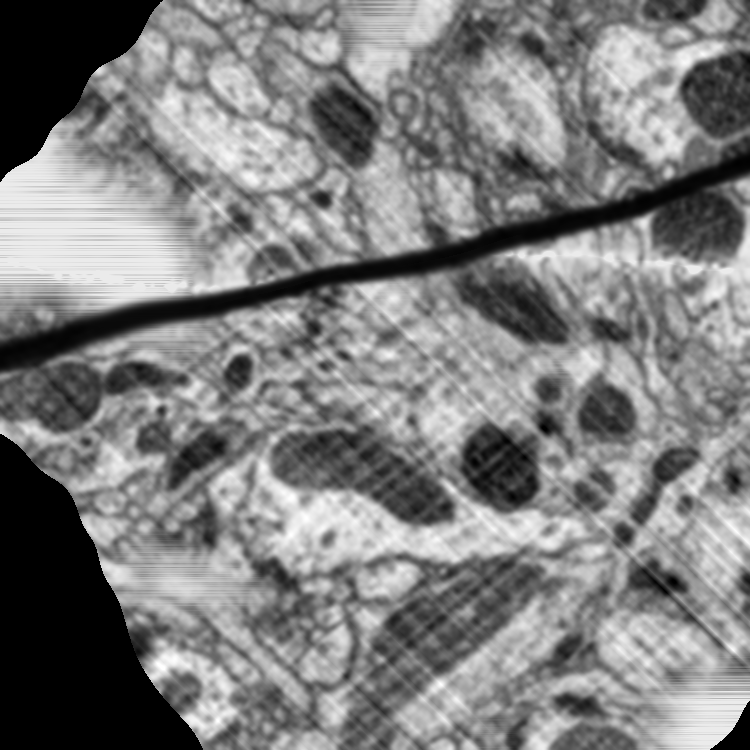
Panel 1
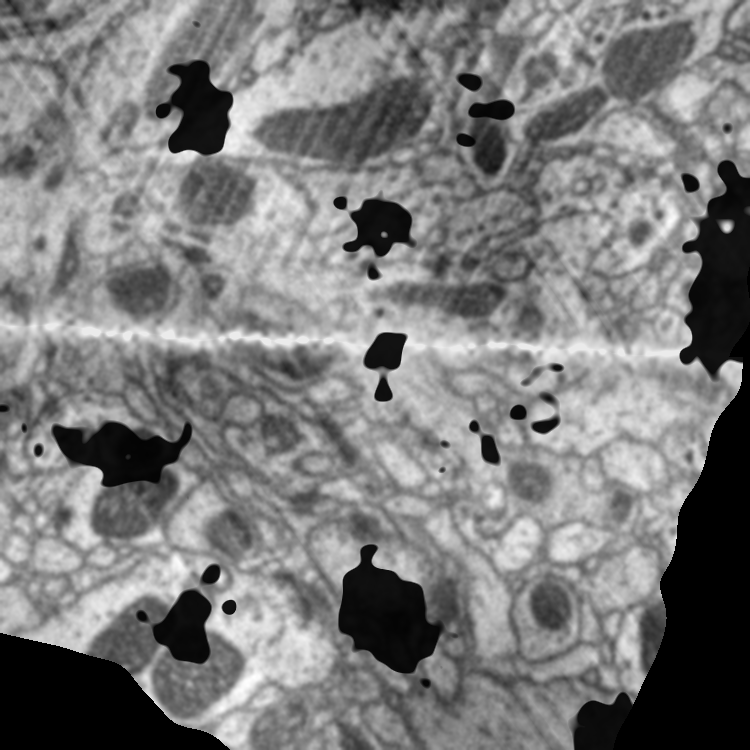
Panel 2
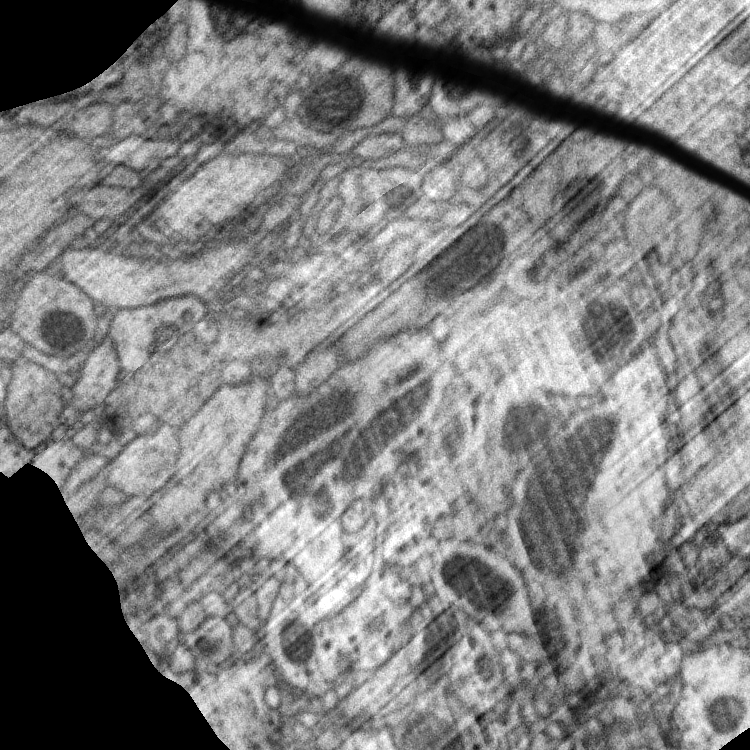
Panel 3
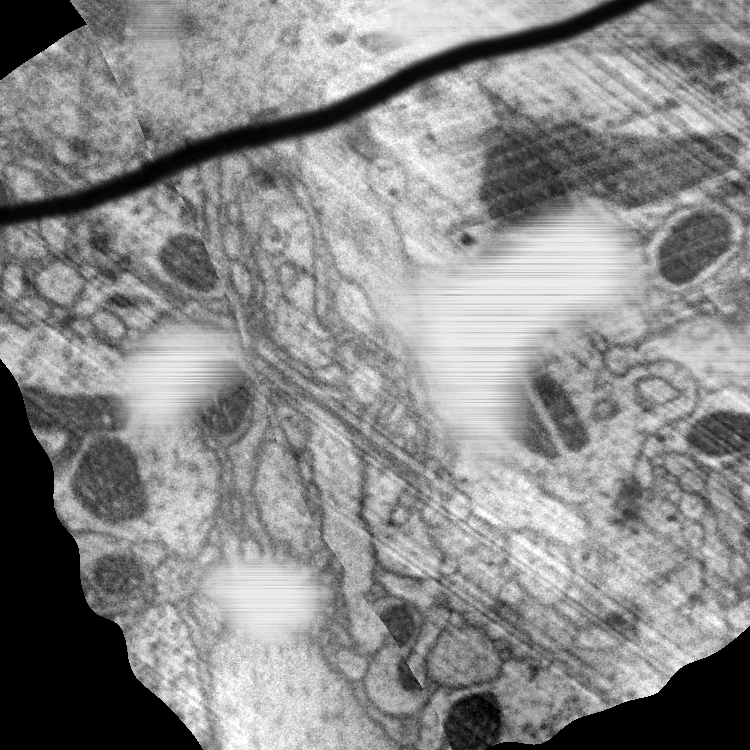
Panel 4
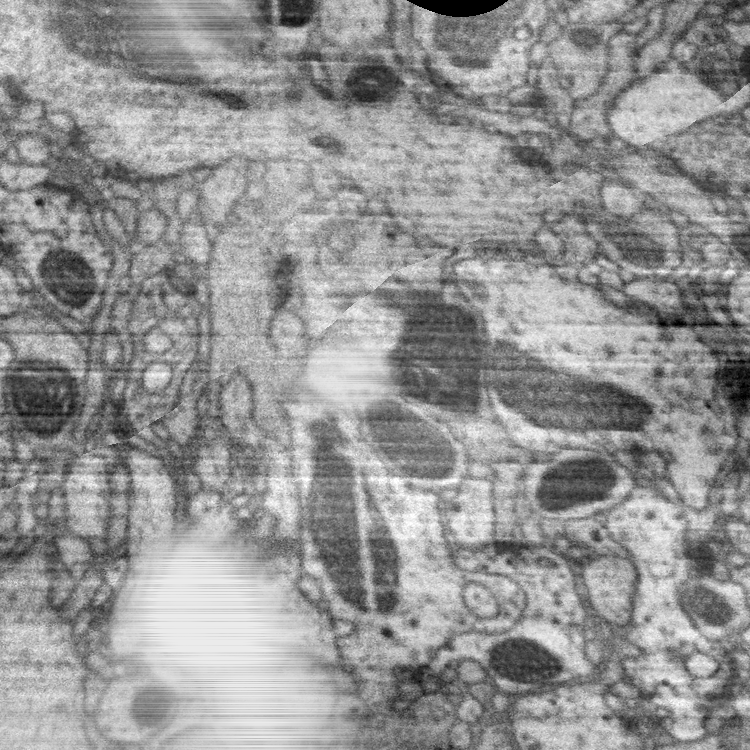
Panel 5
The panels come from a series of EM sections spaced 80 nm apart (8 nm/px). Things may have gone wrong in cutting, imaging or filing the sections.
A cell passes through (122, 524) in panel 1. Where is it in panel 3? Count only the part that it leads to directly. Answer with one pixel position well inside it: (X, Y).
(542, 749)

